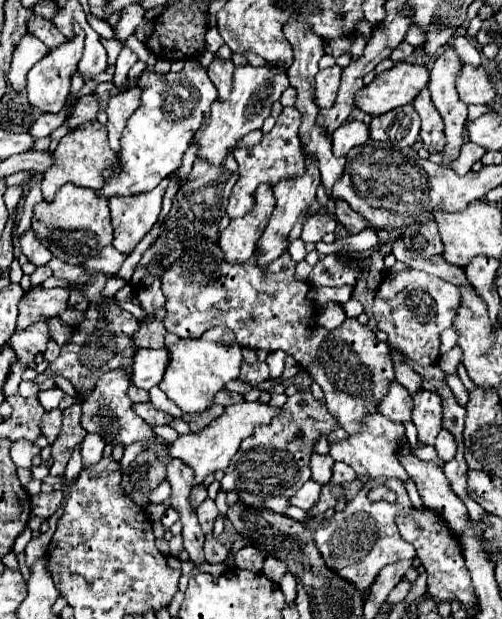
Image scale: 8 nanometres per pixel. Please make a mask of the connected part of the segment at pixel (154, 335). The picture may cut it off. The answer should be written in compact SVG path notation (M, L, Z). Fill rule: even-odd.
M148 318L139 321L139 333L135 335L135 345L139 349L161 349L165 347L167 329L158 318Z

